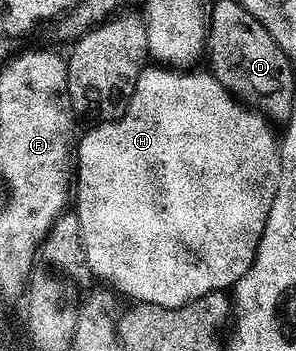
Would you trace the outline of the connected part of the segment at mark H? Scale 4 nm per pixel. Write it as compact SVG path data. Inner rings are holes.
M148 65L141 71L138 81L136 82L136 88L134 93L130 97L130 105L128 111L121 117L121 119L115 119L112 123L101 123L93 126L93 131L88 131L84 136L79 136L78 146L74 151L75 167L74 167L74 213L78 217L78 225L80 226L80 232L82 233L82 245L84 246L84 252L86 253L86 261L88 262L88 270L93 276L96 275L100 279L105 279L110 286L113 287L113 292L121 291L124 295L129 295L132 301L136 303L149 303L150 305L162 305L163 307L181 307L186 305L190 301L200 299L206 293L211 291L223 291L227 292L229 289L235 287L237 281L243 277L246 273L246 269L250 269L250 265L254 261L256 256L256 249L258 247L258 241L262 237L264 232L264 226L266 225L266 217L270 213L270 205L274 201L274 193L276 187L280 184L280 149L278 146L278 137L272 133L271 127L273 127L263 115L259 112L252 110L244 106L232 95L227 89L222 86L219 81L216 80L216 76L209 73L207 70L200 71L201 69L169 69L163 65Z

